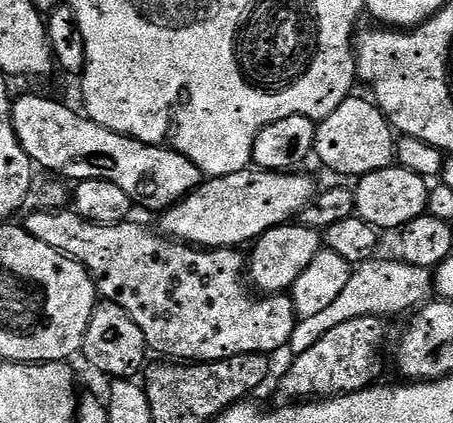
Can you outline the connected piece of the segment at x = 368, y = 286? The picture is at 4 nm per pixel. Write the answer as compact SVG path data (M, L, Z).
M372 258L364 264L358 265L352 271L349 283L345 285L344 292L332 302L321 314L314 318L305 318L296 323L291 343L292 353L298 354L309 350L317 338L329 334L333 326L341 326L341 322L349 322L353 318L365 318L366 316L399 316L402 312L410 313L432 299L435 287L435 278L432 269L413 266L409 262L398 258L392 260L379 260Z

